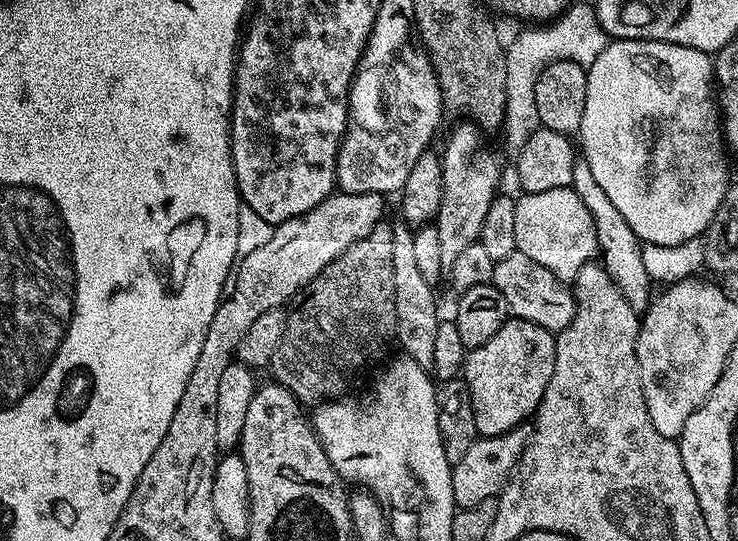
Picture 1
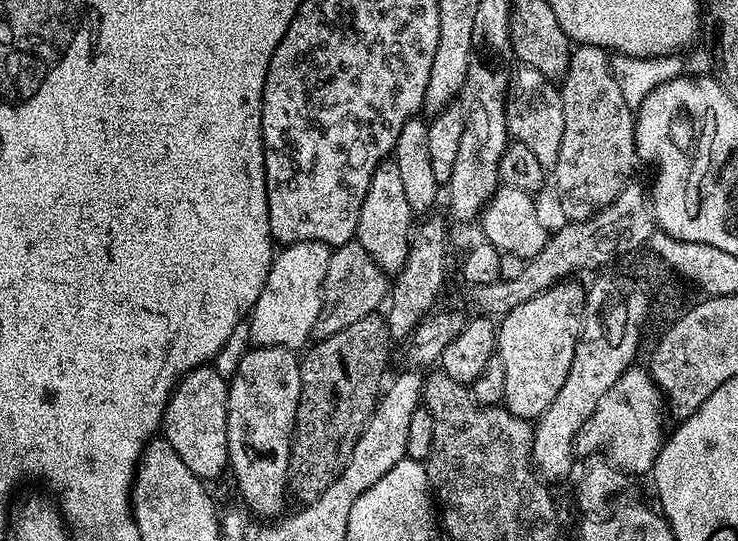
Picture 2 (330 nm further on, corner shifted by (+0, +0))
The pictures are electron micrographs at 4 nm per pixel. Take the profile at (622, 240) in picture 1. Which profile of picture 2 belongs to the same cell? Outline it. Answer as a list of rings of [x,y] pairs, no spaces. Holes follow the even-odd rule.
[[[517,67],[511,73],[508,95],[504,101],[508,135],[513,141],[526,146],[542,162],[546,170],[555,168],[558,162],[558,149],[562,147],[562,129],[566,117],[562,114],[562,98],[559,87],[546,79],[538,70]]]

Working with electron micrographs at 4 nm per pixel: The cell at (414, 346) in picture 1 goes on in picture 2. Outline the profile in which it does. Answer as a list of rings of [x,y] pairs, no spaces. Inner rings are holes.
[[[389,158],[382,161],[374,178],[370,178],[370,190],[366,190],[366,202],[362,202],[362,214],[358,214],[356,240],[374,258],[374,262],[385,274],[402,270],[408,254],[408,239],[412,237],[414,214],[402,187],[398,166]]]

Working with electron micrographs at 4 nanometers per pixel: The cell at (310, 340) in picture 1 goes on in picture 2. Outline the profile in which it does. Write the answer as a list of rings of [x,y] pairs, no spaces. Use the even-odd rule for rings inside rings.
[[[373,314],[354,322],[354,326],[346,326],[346,330],[319,341],[313,352],[303,353],[305,356],[300,360],[302,390],[288,463],[288,487],[291,495],[295,499],[297,496],[300,502],[317,500],[336,481],[338,474],[342,474],[346,462],[354,454],[354,442],[358,442],[382,395],[384,371],[388,368],[388,344],[390,345],[390,337],[387,319],[383,315]]]

